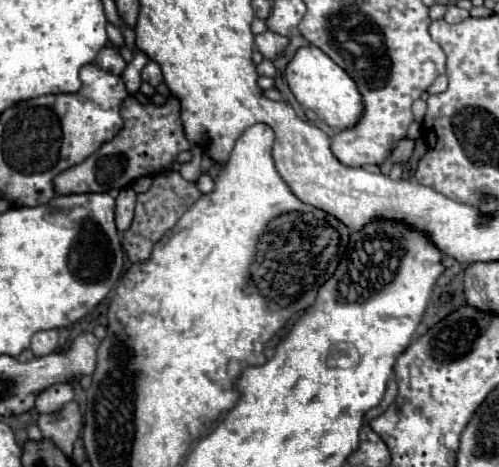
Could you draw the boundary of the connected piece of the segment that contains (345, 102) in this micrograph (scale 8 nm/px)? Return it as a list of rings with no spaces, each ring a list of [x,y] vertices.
[[[302,46],[296,50],[292,60],[284,70],[284,78],[300,102],[300,106],[310,108],[324,120],[328,126],[336,130],[344,130],[354,126],[362,116],[362,96],[354,84],[354,80],[336,64],[332,62],[320,48],[316,46]]]

